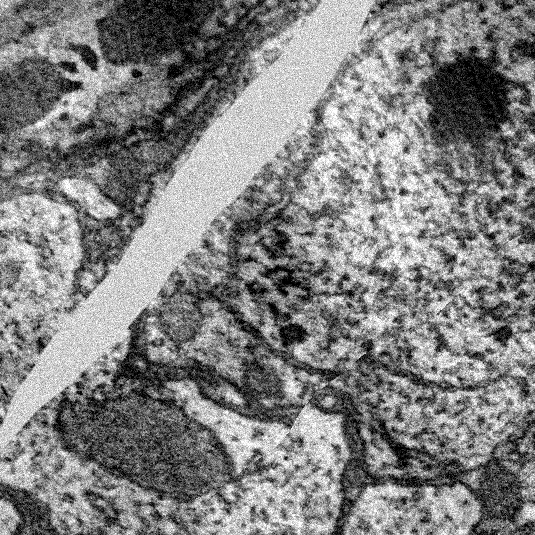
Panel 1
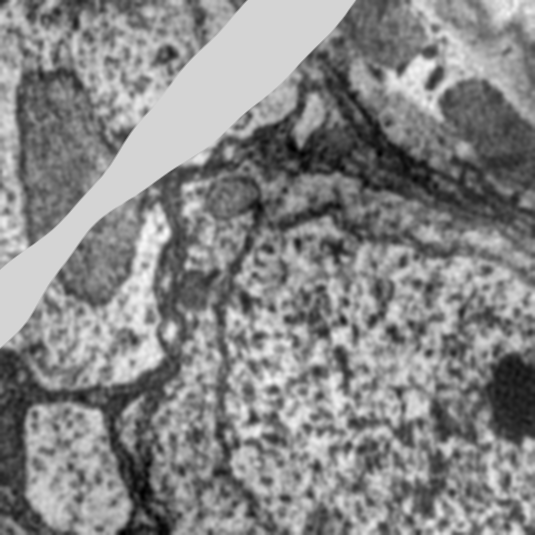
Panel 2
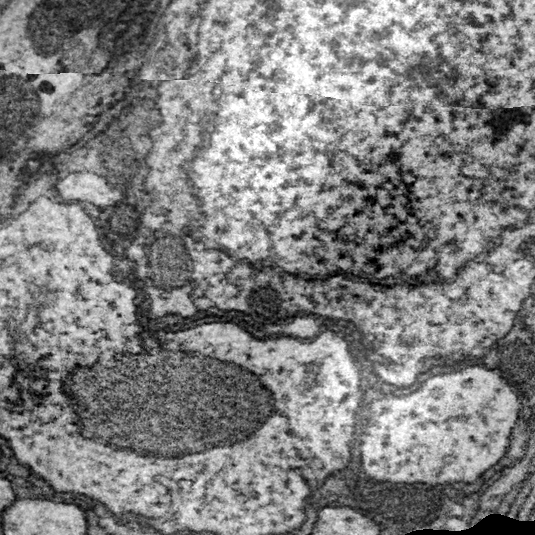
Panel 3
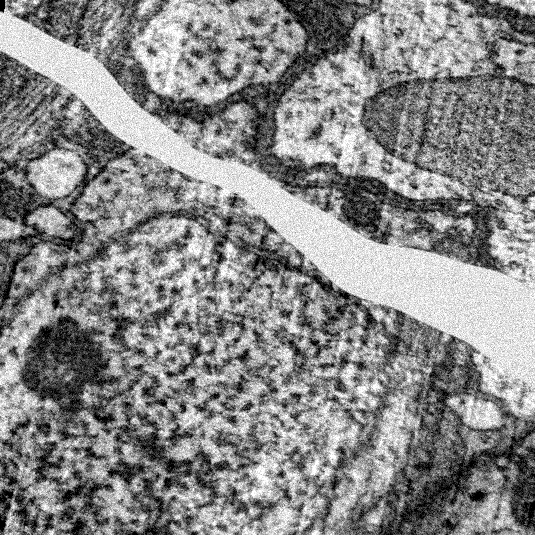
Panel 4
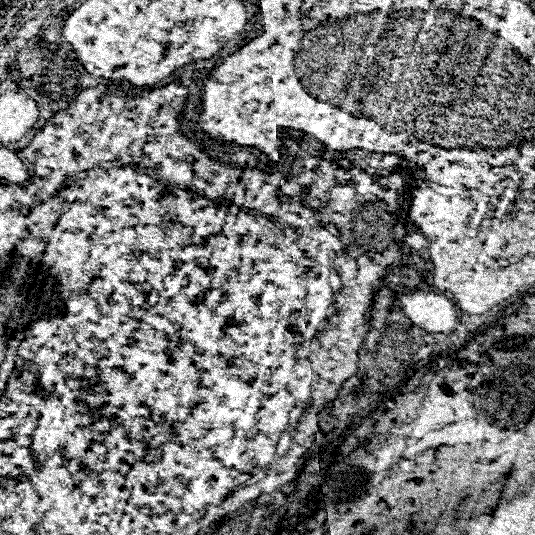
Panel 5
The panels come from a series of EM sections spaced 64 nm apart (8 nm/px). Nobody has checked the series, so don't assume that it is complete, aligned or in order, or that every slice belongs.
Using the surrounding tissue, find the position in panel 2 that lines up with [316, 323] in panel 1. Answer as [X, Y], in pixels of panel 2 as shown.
[269, 320]

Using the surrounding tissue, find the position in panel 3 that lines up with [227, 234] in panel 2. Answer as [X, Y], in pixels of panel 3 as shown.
[213, 269]

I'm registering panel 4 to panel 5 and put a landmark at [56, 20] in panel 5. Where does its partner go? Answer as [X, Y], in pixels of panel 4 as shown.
[123, 42]

